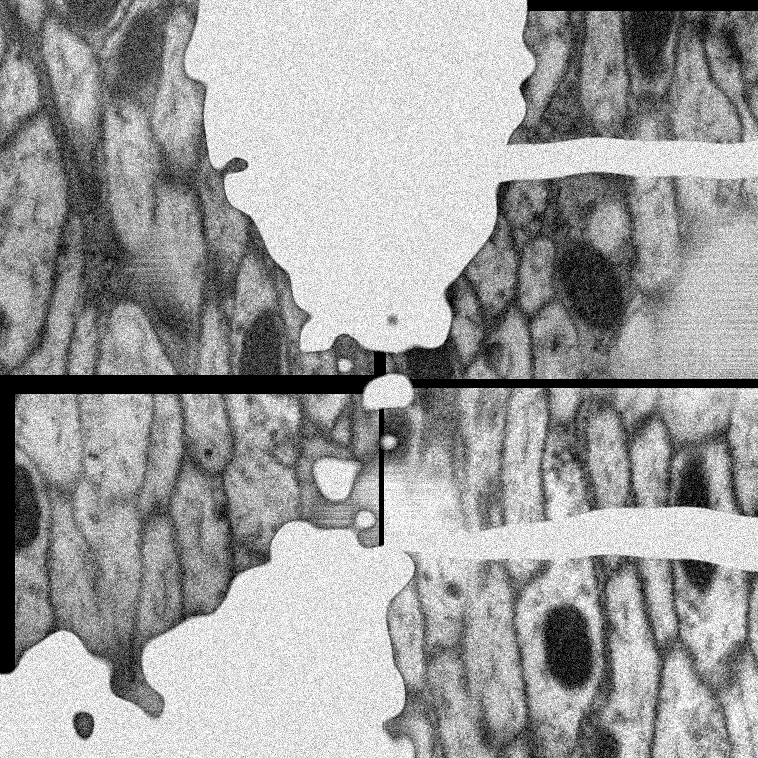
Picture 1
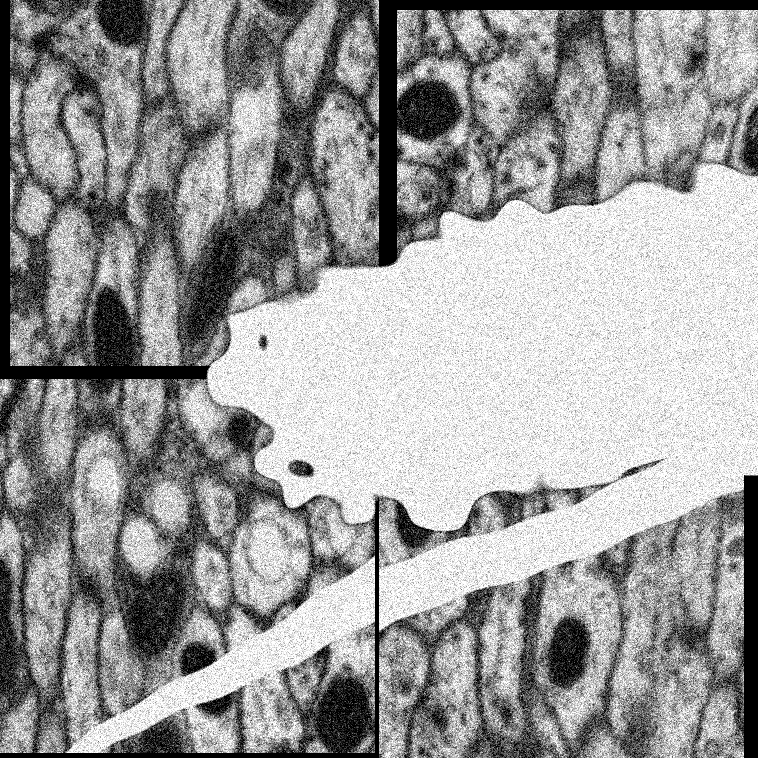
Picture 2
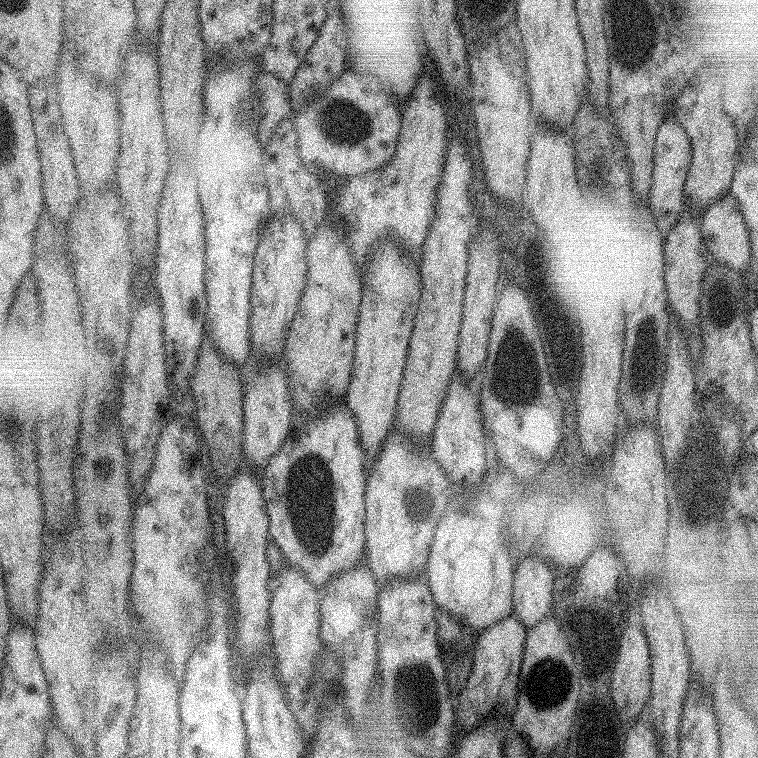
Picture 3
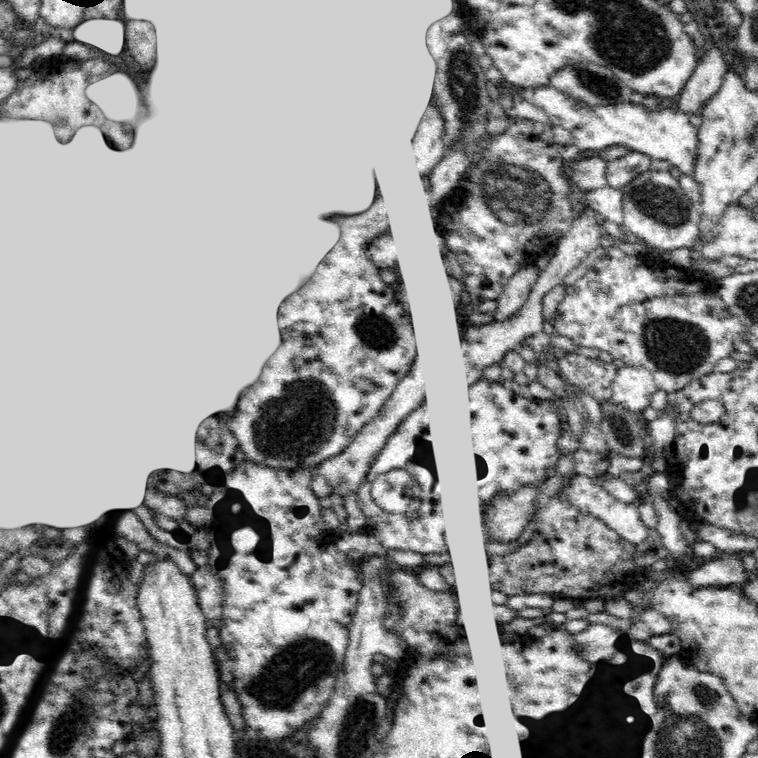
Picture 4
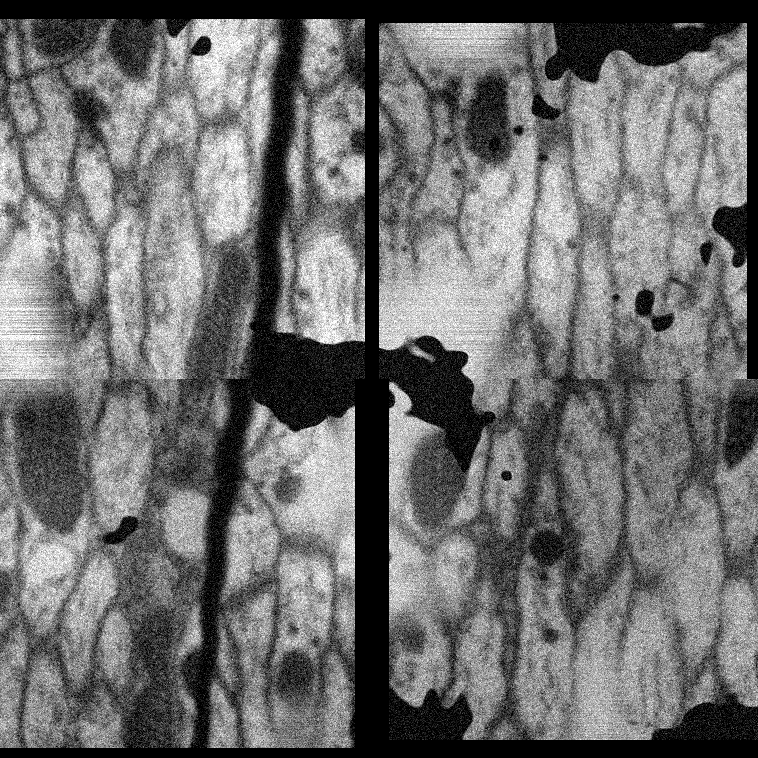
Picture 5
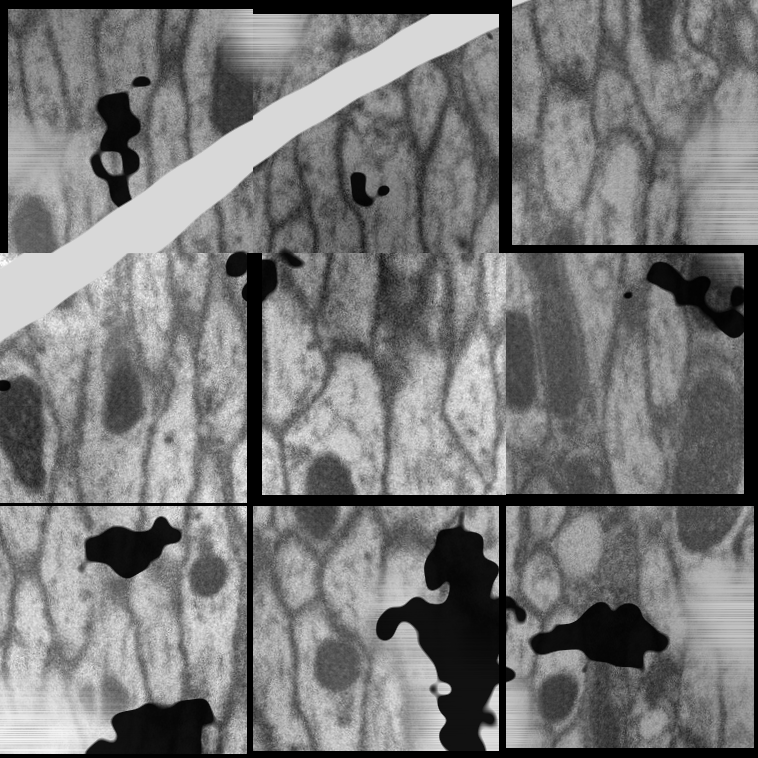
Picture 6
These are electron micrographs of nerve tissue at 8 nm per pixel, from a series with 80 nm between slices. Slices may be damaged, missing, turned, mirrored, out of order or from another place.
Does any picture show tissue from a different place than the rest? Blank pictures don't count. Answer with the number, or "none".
4

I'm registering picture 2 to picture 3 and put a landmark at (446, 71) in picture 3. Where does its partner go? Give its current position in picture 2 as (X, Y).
(315, 46)

